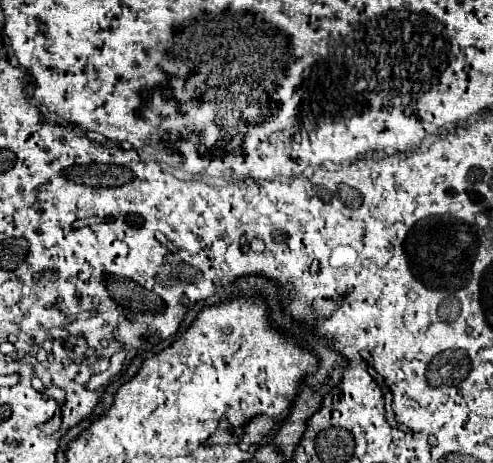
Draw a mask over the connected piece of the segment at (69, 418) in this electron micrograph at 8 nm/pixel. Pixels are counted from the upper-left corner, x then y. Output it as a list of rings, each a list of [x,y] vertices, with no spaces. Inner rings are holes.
[[[92,391],[96,392],[96,402],[92,402],[92,394],[82,392],[80,394],[66,394],[66,406],[60,408],[60,414],[62,414],[64,432],[68,430],[67,427],[76,426],[80,424],[82,420],[86,420],[86,416],[96,408],[100,396],[103,395],[103,391]]]

